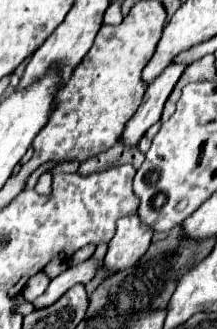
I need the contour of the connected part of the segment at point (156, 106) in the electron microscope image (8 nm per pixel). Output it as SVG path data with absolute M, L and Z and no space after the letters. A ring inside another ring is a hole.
M174 63L170 65L170 69L166 69L162 75L158 75L146 89L144 99L138 107L138 111L134 113L134 117L126 123L120 141L126 147L136 147L138 141L142 139L142 135L148 131L148 127L152 127L162 113L162 107L170 95L170 91L174 89L176 81L180 79L182 71L186 69L186 65Z

